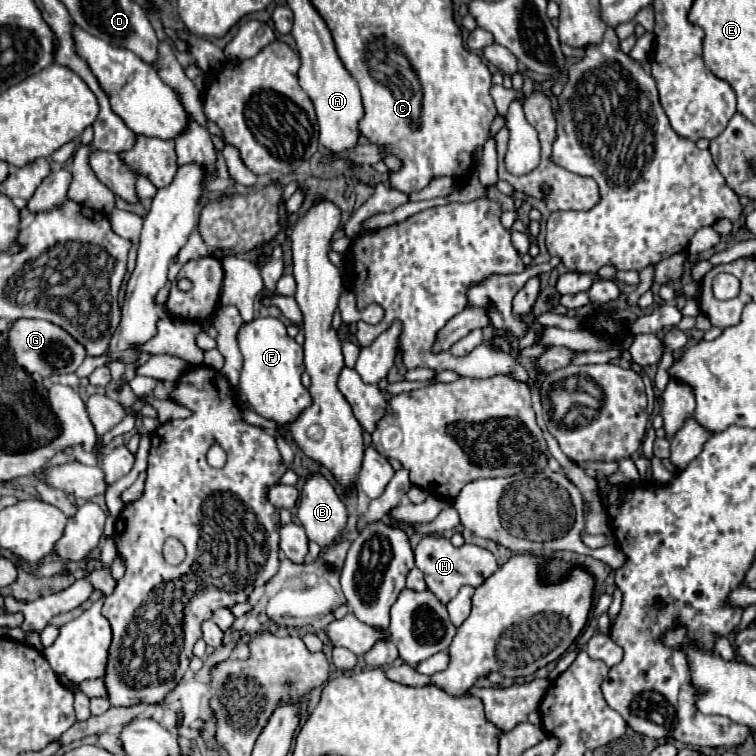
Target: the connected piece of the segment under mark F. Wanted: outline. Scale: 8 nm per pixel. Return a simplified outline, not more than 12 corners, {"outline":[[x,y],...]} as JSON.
{"outline":[[272,316],[238,332],[240,388],[290,444],[312,402],[302,346]]}

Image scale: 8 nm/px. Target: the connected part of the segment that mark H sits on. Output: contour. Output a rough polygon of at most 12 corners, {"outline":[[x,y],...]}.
{"outline":[[428,534],[416,568],[442,602],[480,586],[498,568],[480,546]]}

